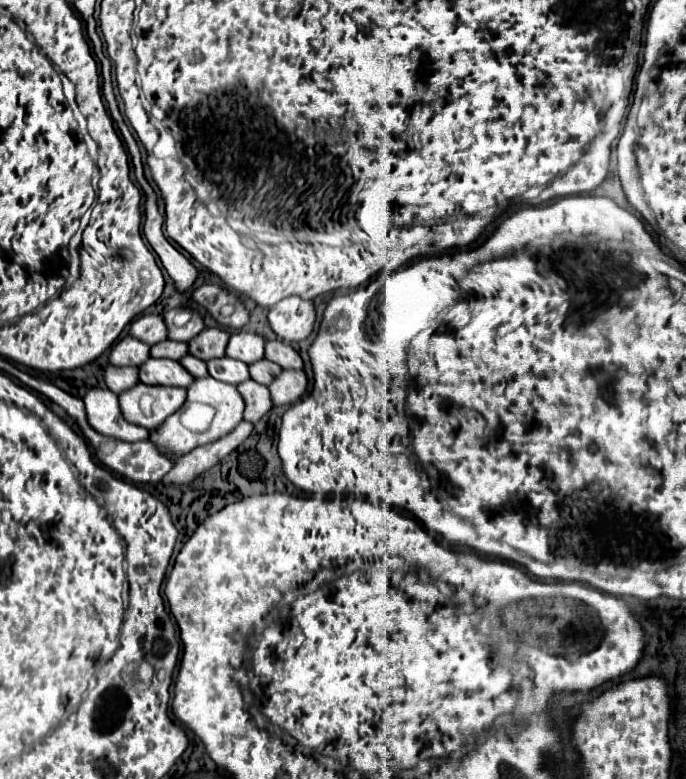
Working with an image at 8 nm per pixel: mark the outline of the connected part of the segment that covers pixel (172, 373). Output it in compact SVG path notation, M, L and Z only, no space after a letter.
M149 358L143 366L139 366L139 382L147 386L177 386L189 388L195 378L187 374L179 362L167 358Z

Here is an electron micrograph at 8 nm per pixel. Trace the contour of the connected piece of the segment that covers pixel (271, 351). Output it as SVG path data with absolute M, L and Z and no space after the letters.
M281 340L267 342L265 358L279 364L283 370L301 370L303 368L303 362L301 362L299 354L289 344L285 344Z

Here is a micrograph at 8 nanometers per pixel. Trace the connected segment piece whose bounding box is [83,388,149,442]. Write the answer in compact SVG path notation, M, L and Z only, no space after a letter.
M91 388L83 396L85 412L89 416L89 426L99 430L99 434L117 438L123 442L139 442L149 438L149 430L141 426L133 426L125 422L119 410L117 394L113 394L107 388Z

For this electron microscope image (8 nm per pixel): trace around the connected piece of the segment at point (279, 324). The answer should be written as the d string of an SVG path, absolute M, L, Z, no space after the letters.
M285 298L269 310L271 330L285 342L305 340L313 332L315 306L301 298Z

